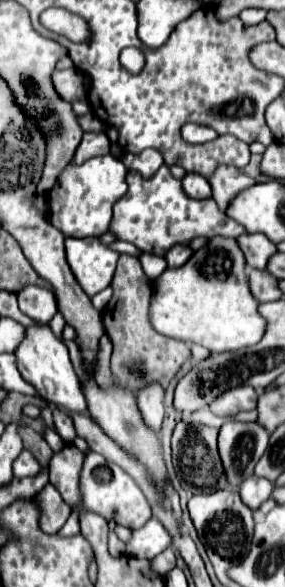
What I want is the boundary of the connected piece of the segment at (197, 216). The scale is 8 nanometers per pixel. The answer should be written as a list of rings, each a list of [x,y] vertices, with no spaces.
[[[163,165],[149,179],[145,179],[137,171],[129,171],[127,185],[127,195],[121,197],[121,201],[117,201],[117,205],[113,207],[111,231],[117,235],[117,239],[129,241],[145,253],[165,255],[167,249],[171,249],[171,245],[189,243],[195,237],[239,237],[247,233],[243,225],[237,225],[237,221],[231,221],[231,217],[227,217],[227,213],[221,213],[213,199],[197,201],[185,195],[181,181],[177,181],[171,175],[167,165]]]

